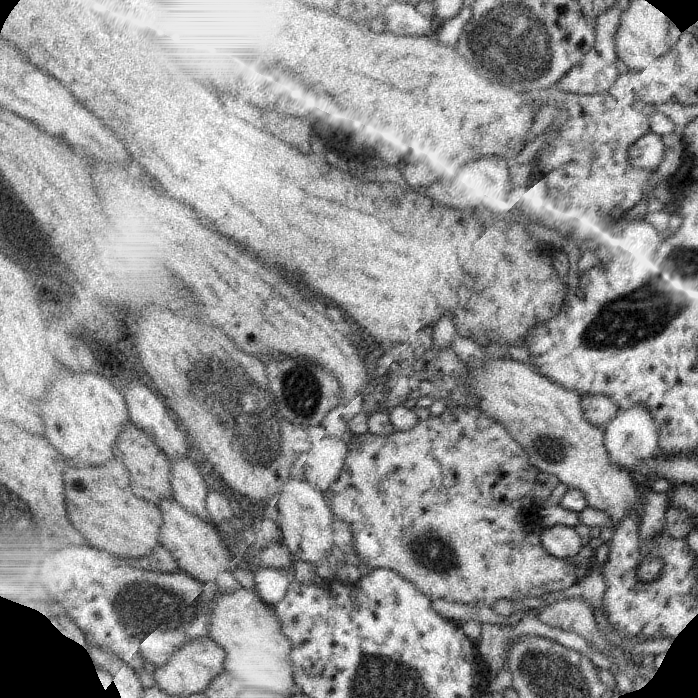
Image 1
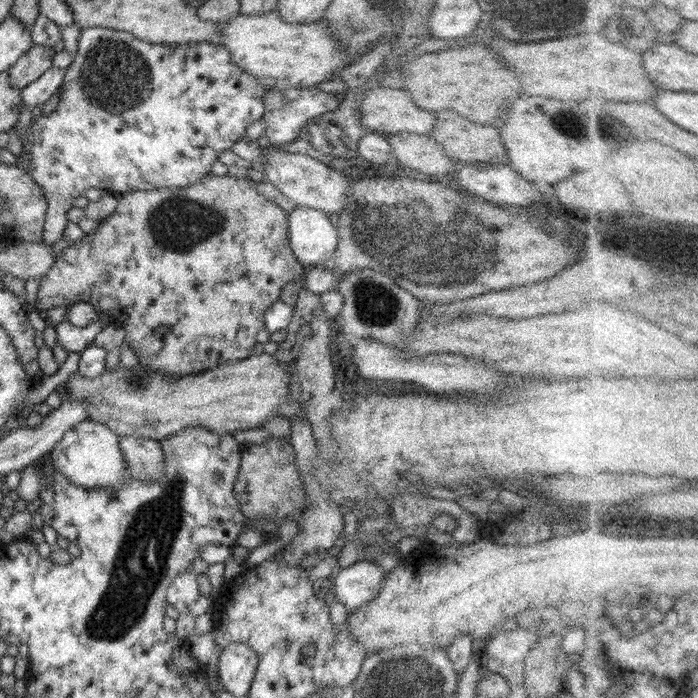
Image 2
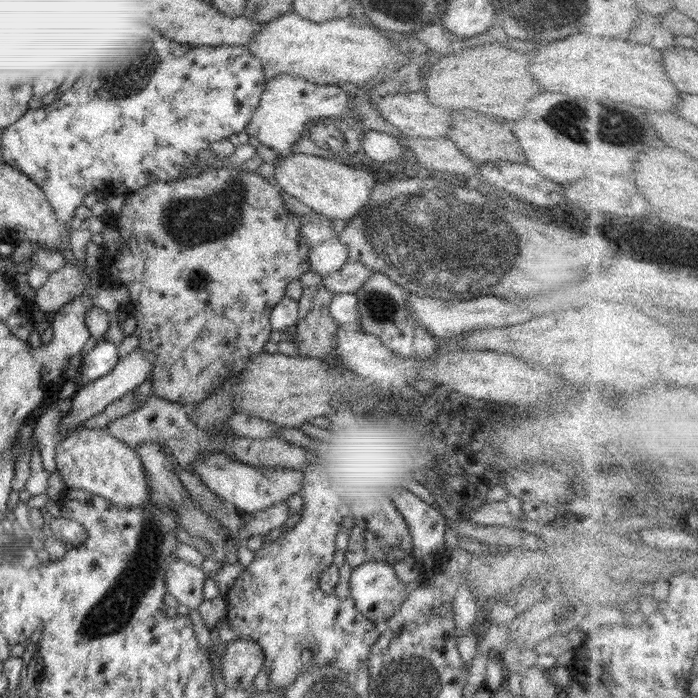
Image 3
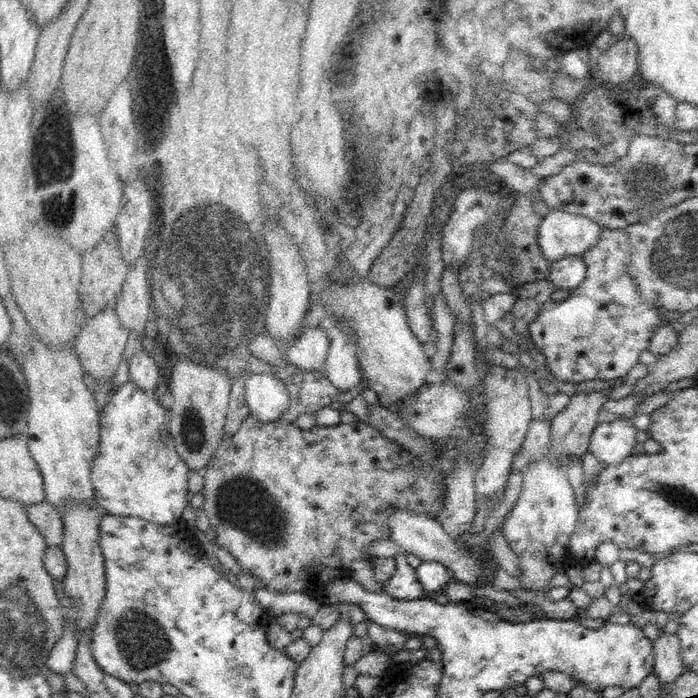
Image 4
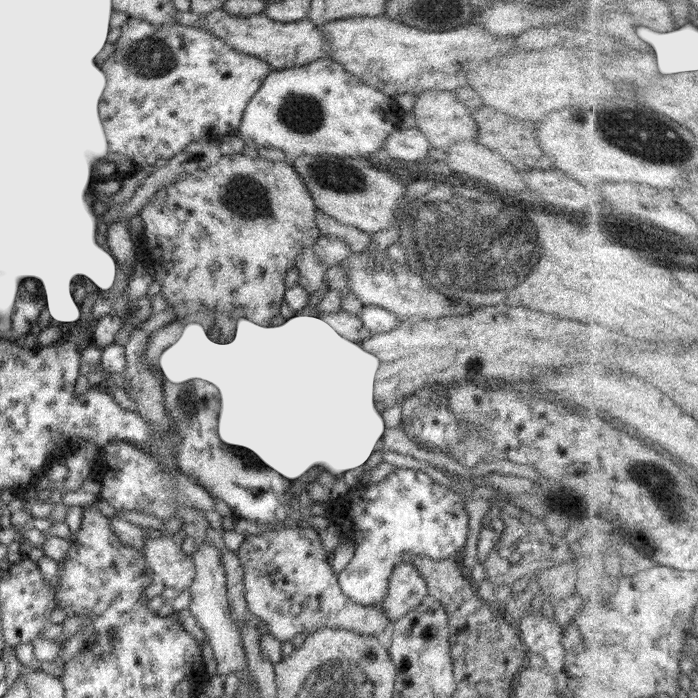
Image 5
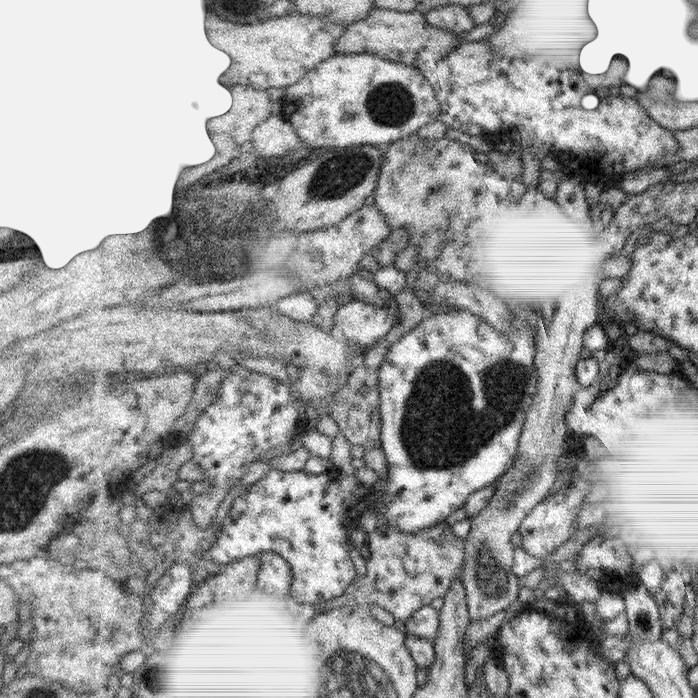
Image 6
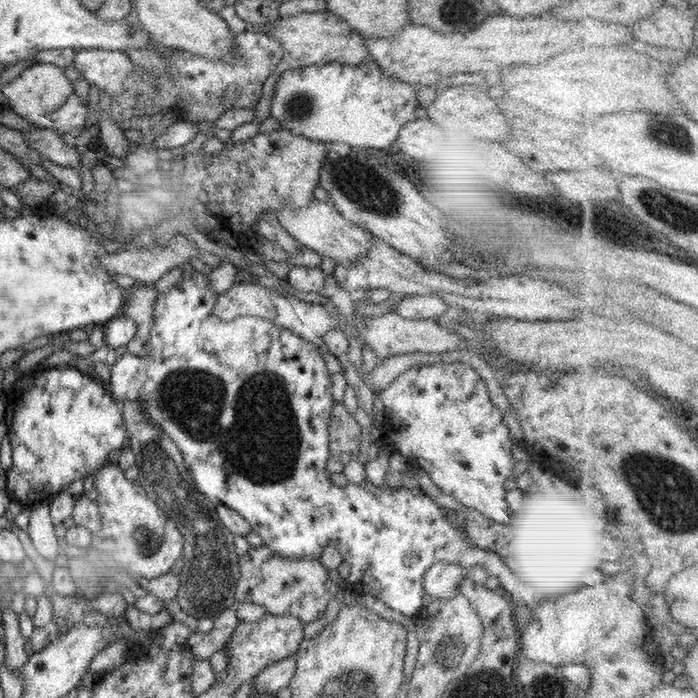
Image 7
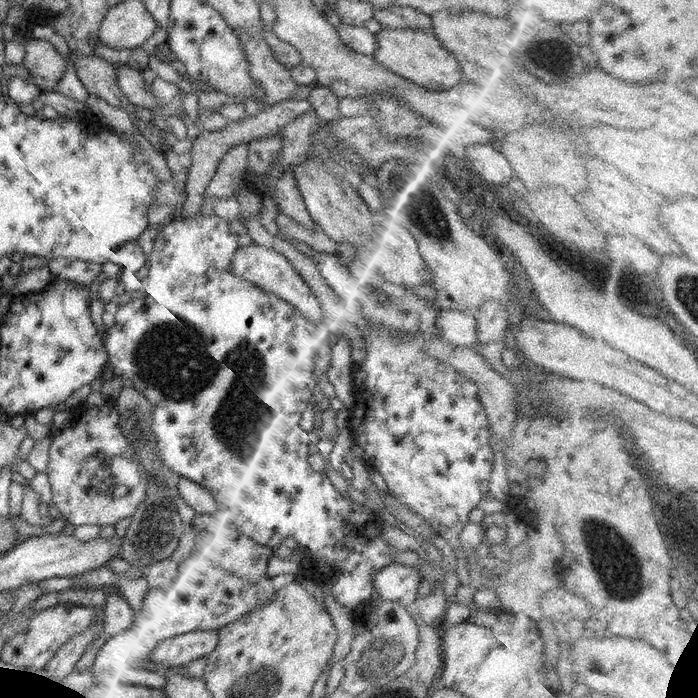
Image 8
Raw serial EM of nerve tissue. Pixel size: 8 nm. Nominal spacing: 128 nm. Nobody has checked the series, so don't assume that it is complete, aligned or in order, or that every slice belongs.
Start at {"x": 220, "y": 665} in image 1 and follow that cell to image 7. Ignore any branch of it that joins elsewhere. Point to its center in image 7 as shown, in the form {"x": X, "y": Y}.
{"x": 375, "y": 5}

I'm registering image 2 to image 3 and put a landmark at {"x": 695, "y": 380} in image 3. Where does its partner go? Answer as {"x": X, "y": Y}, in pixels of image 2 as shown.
{"x": 695, "y": 380}

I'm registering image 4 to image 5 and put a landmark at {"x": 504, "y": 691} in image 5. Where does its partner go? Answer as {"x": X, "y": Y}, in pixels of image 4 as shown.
{"x": 626, "y": 95}

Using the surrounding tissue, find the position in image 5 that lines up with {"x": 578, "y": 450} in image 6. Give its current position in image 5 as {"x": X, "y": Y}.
{"x": 115, "y": 459}

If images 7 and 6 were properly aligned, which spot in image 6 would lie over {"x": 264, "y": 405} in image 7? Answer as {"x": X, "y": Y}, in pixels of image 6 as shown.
{"x": 436, "y": 391}

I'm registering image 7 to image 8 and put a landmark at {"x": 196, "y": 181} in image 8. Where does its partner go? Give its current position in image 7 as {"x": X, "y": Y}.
{"x": 174, "y": 232}

